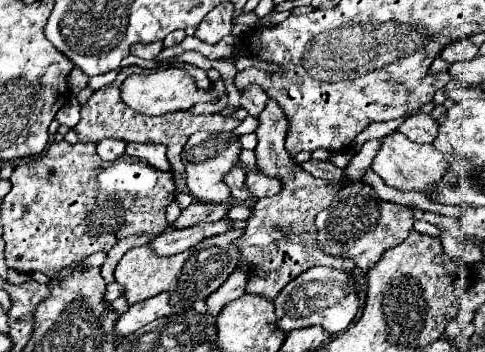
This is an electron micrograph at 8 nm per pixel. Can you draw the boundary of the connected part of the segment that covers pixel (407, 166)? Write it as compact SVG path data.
M392 132L384 136L384 142L378 148L376 158L372 160L370 168L388 184L400 190L418 190L424 194L430 194L430 186L442 178L442 174L448 168L448 162L452 162L452 156L444 156L438 152L432 144L418 144L408 140L402 132Z

